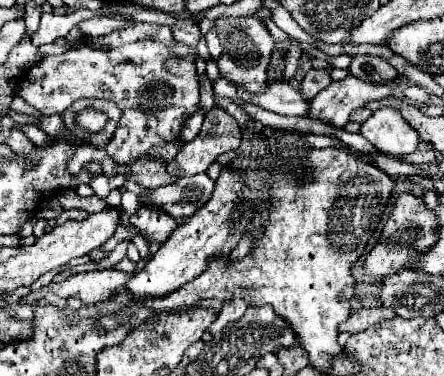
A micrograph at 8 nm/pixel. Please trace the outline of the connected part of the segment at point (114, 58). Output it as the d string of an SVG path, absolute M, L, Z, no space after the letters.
M142 38L134 44L120 48L90 48L88 44L82 44L70 48L60 56L44 56L40 62L36 62L28 70L28 74L20 80L16 96L34 106L44 116L50 114L62 116L64 110L68 110L70 104L74 104L78 98L104 98L116 102L118 108L122 110L122 116L104 150L114 158L114 162L130 164L134 160L146 158L152 148L160 148L164 144L178 140L184 122L198 112L200 84L198 84L196 60L198 60L196 50L178 40L174 40L172 46L158 44L158 40L154 38Z

